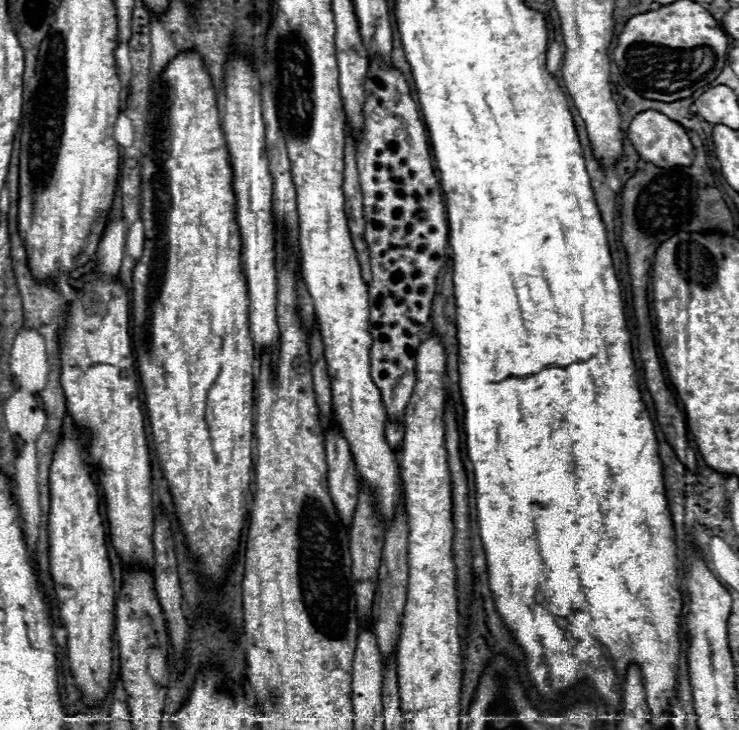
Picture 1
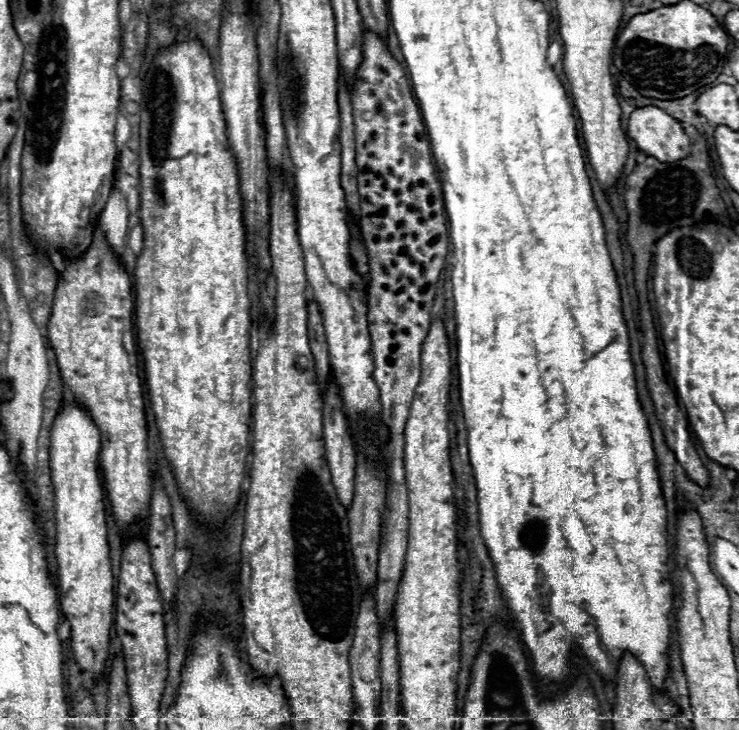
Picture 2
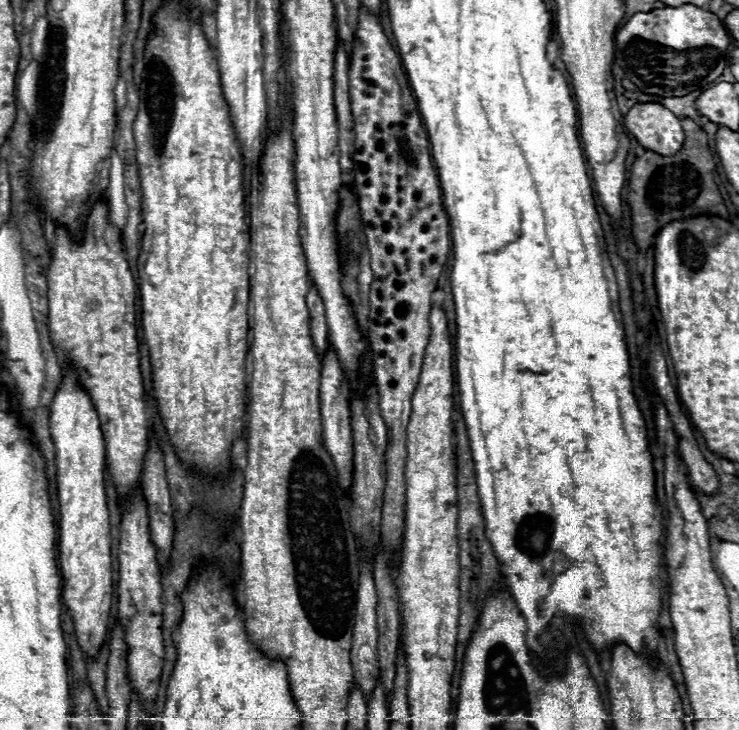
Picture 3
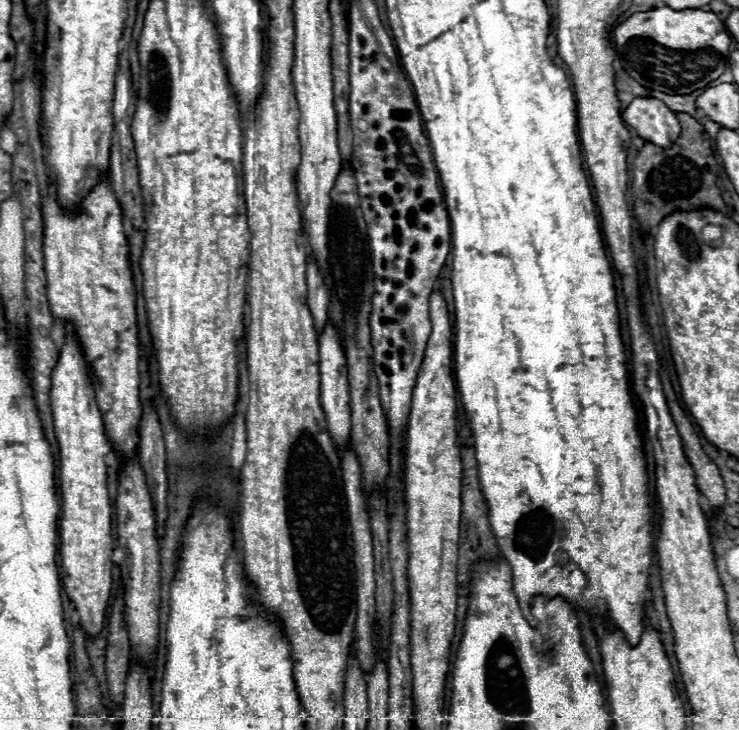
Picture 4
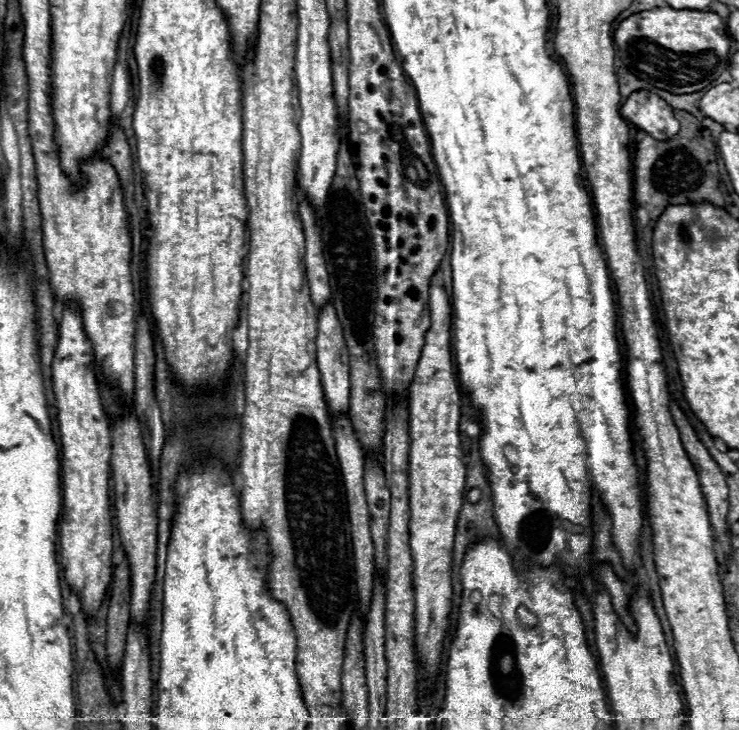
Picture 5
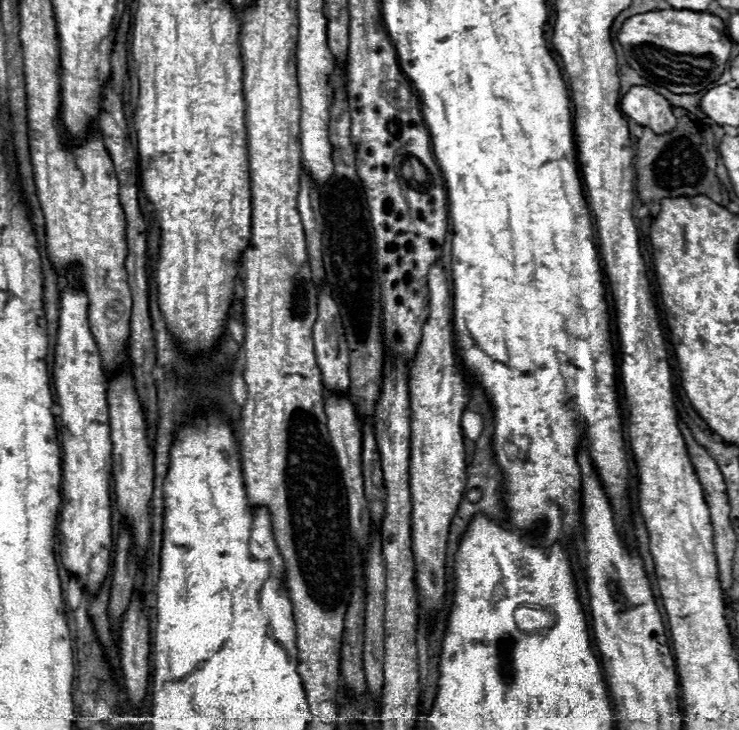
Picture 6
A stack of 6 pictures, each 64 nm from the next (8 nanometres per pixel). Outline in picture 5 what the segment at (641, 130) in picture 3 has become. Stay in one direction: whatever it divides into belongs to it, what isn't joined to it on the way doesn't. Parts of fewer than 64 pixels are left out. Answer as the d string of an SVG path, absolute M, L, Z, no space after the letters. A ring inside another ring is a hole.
M640 90L630 94L630 98L622 104L620 114L638 130L650 134L656 140L670 140L680 130L672 106L652 92Z

